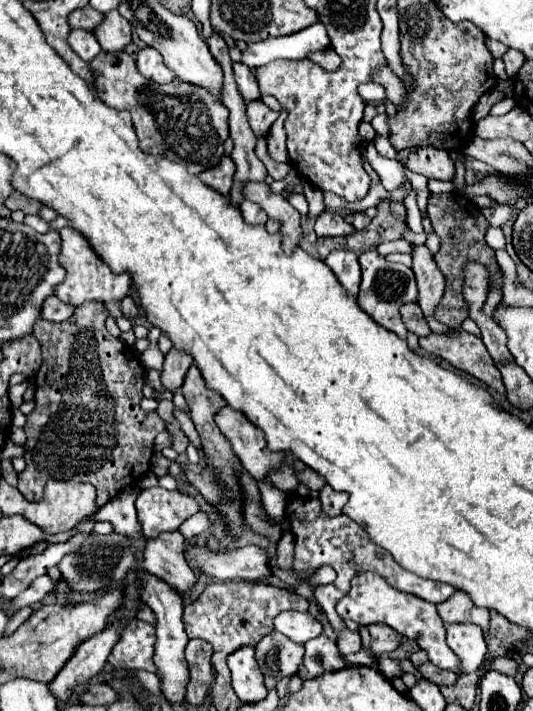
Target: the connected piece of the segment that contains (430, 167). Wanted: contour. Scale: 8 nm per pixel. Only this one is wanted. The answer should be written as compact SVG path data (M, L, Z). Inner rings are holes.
M419 147L409 153L405 167L413 173L425 175L427 179L451 181L455 177L455 163L449 153L435 147Z

